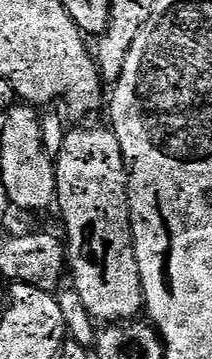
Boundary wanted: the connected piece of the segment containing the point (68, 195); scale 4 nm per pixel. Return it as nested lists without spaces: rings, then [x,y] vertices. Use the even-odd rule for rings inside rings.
[[[103,128],[75,130],[64,138],[62,151],[54,163],[57,210],[60,210],[67,230],[65,247],[69,274],[73,276],[73,284],[82,306],[91,317],[101,321],[101,324],[136,319],[145,298],[141,264],[134,250],[136,247],[130,225],[130,171],[124,149],[118,138]]]

